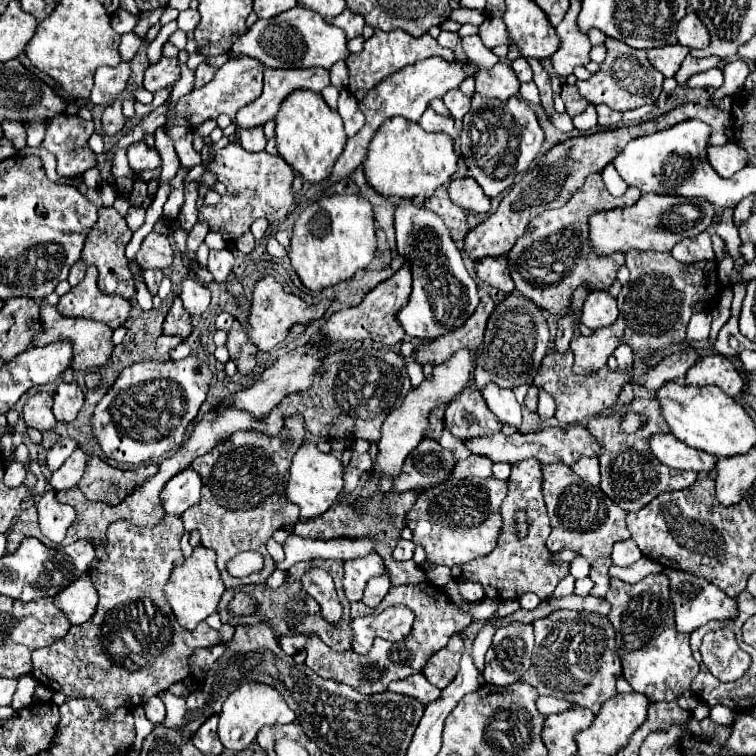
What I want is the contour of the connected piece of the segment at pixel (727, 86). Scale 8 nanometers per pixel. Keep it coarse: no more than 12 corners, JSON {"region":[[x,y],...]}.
{"region":[[733,60],[723,68],[725,82],[711,96],[739,92],[749,76],[749,66],[743,60]]}

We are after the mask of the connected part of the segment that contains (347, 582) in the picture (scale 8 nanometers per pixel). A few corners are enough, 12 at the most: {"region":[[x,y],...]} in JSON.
{"region":[[379,554],[347,560],[343,588],[361,600],[367,578],[387,572]]}

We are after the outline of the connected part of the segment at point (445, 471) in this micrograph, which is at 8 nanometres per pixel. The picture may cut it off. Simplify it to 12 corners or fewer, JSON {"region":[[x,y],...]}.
{"region":[[425,438],[393,490],[429,490],[451,478],[455,456]]}

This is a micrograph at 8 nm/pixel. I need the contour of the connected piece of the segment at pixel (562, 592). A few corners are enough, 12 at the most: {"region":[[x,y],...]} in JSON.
{"region":[[569,574],[559,582],[553,596],[567,596],[575,590],[575,578]]}

